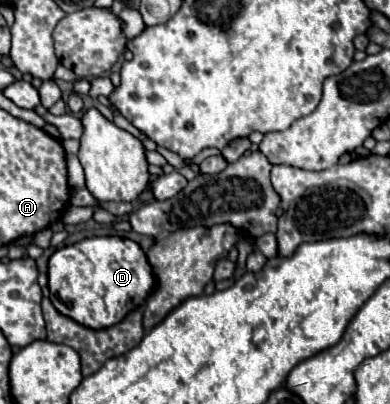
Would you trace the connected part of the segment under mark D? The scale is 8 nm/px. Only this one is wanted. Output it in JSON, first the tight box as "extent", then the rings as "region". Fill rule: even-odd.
{"extent":[48,237,154,331],"region":[[[92,237],[54,251],[48,261],[48,285],[50,301],[62,315],[98,331],[120,323],[150,297],[150,291],[154,291],[154,271],[150,271],[150,263],[146,263],[146,255],[138,243],[122,237]]]}

